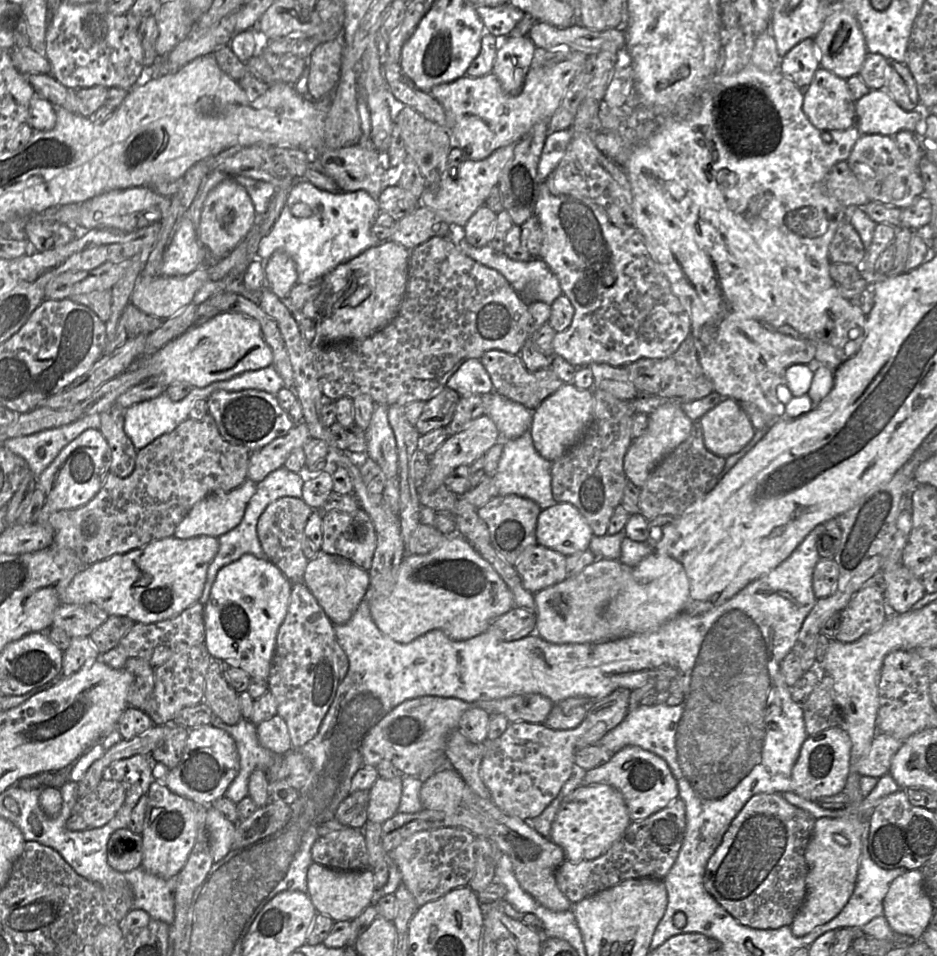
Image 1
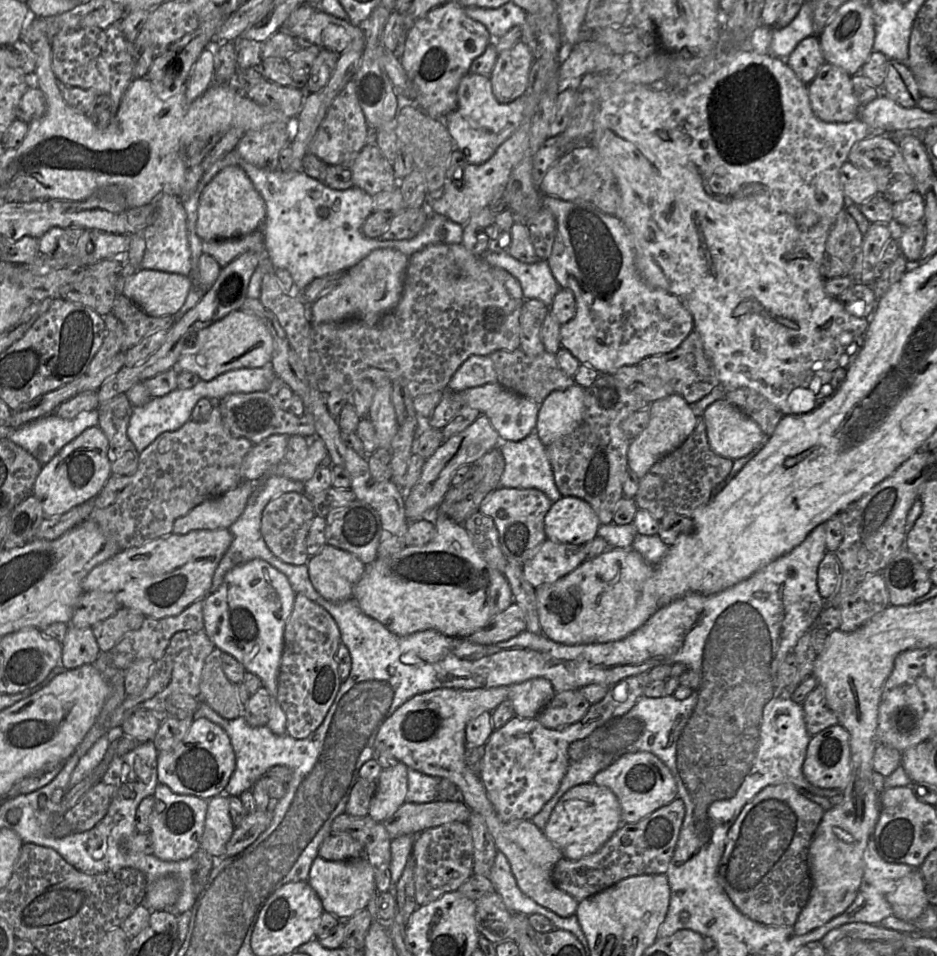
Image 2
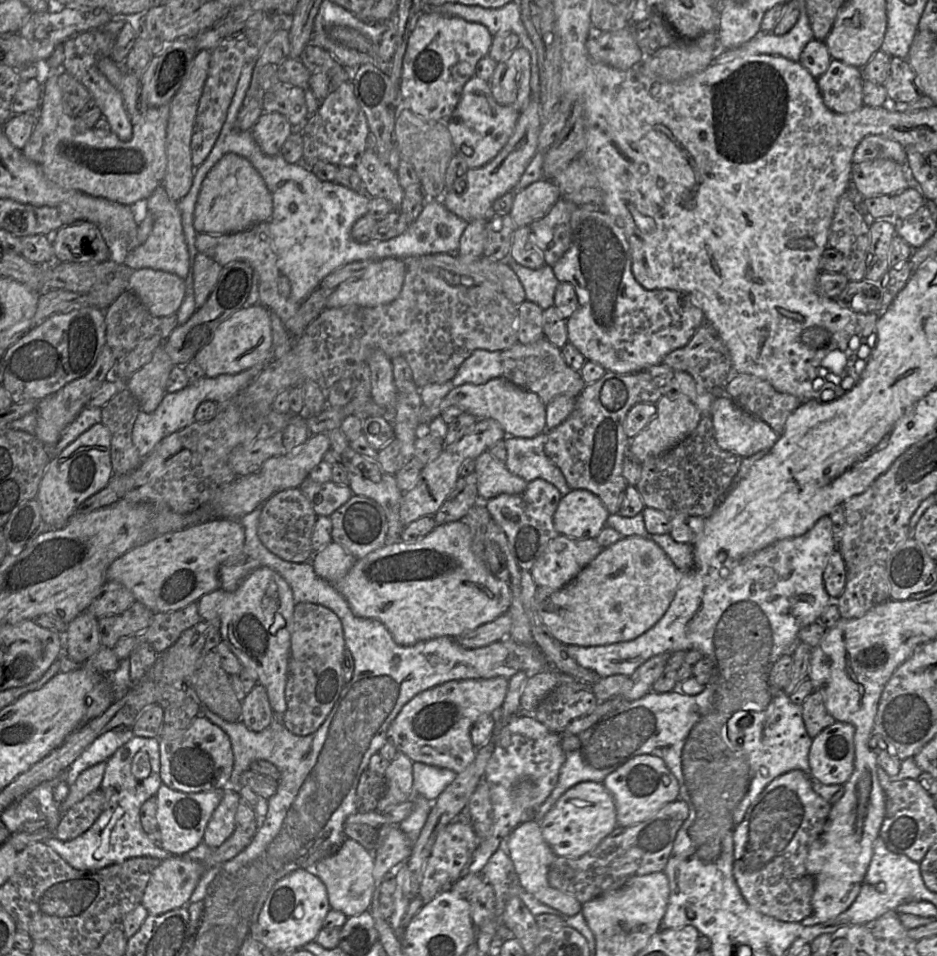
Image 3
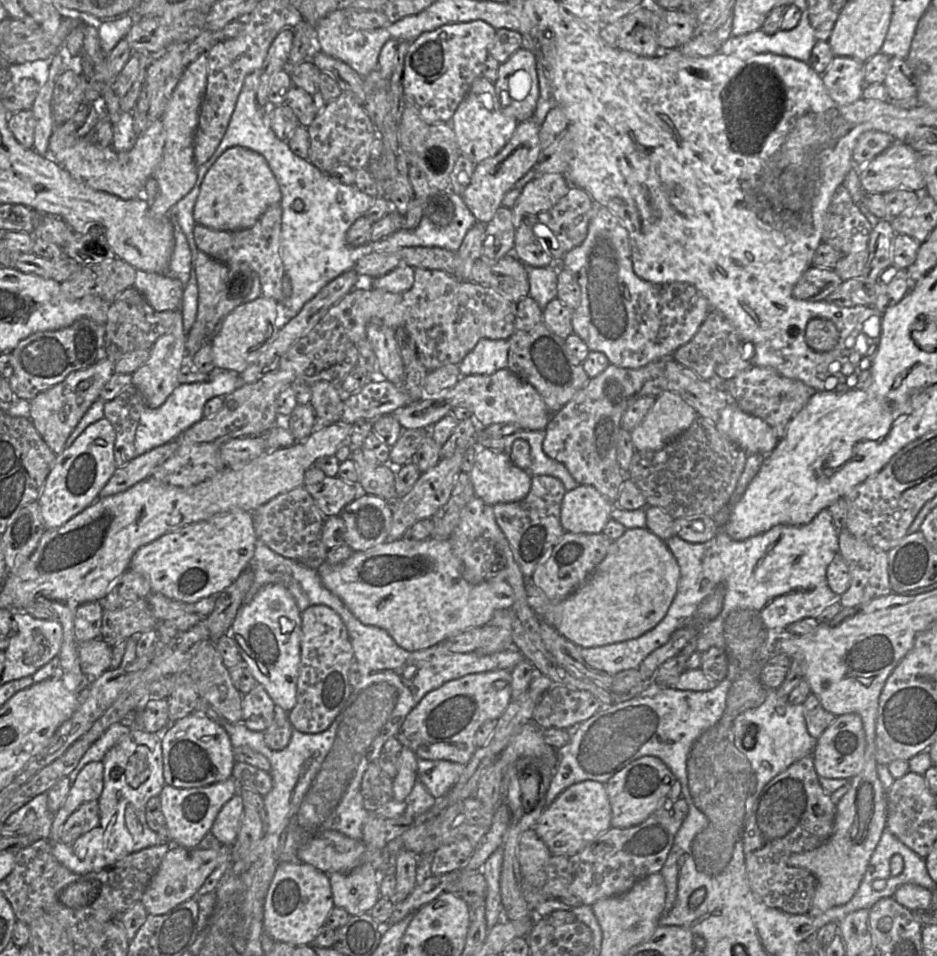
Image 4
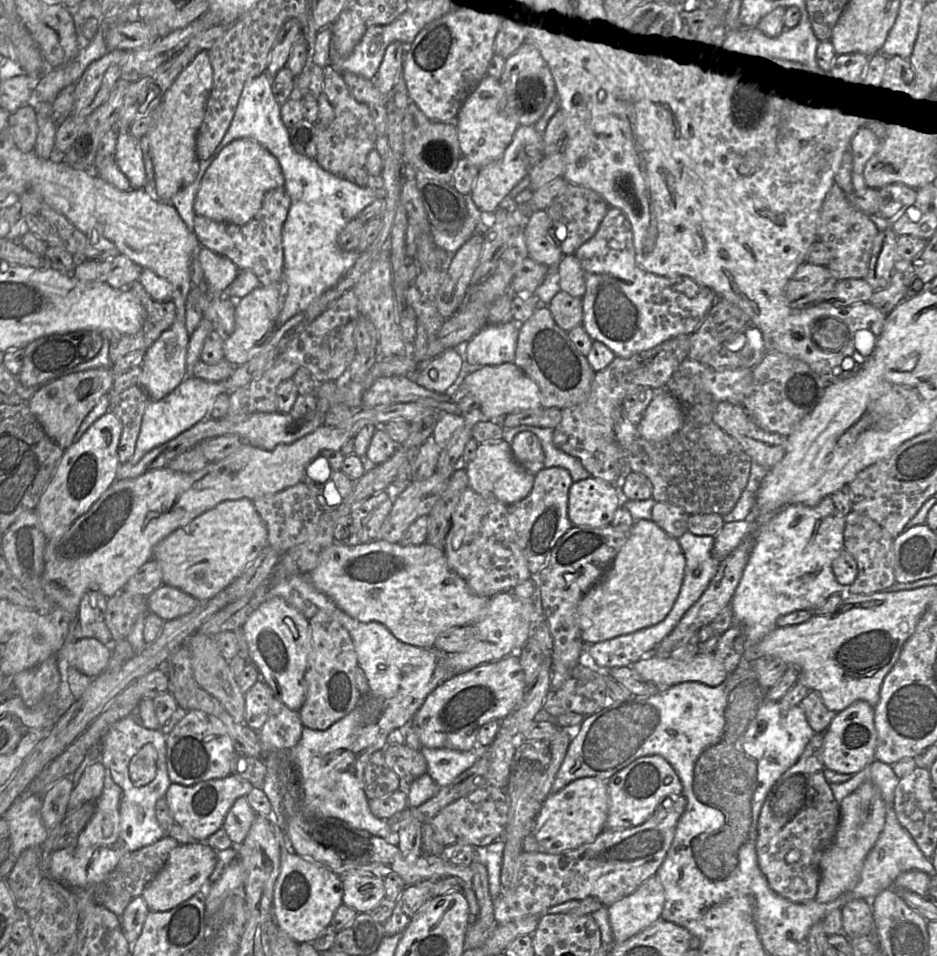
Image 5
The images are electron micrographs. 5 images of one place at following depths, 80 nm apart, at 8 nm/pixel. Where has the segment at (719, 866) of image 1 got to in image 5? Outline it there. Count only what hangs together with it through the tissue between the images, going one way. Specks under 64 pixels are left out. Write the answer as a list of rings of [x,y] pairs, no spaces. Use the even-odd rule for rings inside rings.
[[[815,733],[798,761],[769,790],[761,807],[757,823],[755,848],[761,872],[767,879],[769,887],[776,894],[799,904],[814,900],[816,896],[820,879],[820,859],[832,844],[840,820],[839,803],[824,777],[823,743],[824,733]],[[792,850],[800,852],[800,859],[795,863],[787,863],[786,856]]]

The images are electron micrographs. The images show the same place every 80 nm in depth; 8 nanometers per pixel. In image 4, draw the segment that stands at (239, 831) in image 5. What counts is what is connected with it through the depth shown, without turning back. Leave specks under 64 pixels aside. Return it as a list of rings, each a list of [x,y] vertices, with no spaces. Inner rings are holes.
[[[239,793],[235,794],[221,808],[209,832],[221,845],[230,847],[234,845],[243,810],[243,801]]]

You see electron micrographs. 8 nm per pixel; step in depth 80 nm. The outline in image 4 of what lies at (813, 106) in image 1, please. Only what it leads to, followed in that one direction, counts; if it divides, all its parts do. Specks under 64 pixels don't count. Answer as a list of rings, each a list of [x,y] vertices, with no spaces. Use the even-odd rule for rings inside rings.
[[[835,56],[822,75],[830,97],[840,105],[849,105],[862,97],[865,63],[844,56]]]

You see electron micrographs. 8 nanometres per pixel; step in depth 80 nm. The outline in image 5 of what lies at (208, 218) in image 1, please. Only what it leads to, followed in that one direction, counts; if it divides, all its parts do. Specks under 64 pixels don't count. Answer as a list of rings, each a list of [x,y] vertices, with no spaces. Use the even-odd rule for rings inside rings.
[[[240,138],[228,144],[207,169],[196,196],[197,216],[236,225],[249,223],[261,208],[265,194],[284,187],[285,179],[277,158],[252,138]]]

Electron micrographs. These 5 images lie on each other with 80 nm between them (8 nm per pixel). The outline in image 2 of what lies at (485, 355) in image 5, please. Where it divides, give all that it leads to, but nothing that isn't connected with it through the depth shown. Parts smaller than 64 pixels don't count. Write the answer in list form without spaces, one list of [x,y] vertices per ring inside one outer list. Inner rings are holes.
[[[472,355],[455,372],[448,389],[455,393],[497,383],[497,374],[489,356]]]

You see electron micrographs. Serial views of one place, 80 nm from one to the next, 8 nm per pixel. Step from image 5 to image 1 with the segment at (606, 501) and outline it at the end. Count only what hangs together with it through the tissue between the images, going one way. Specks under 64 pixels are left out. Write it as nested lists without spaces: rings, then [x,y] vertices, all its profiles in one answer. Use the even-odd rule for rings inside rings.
[[[556,503],[543,510],[537,521],[537,545],[565,556],[589,549],[593,532],[579,510],[570,503]]]

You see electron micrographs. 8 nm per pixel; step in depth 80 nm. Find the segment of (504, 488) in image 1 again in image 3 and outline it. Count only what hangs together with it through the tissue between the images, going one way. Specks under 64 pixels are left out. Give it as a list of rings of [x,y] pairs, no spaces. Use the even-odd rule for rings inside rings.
[[[547,432],[532,438],[507,436],[504,439],[506,449],[506,467],[514,475],[528,483],[543,479],[553,484],[565,496],[571,491],[561,470],[546,456],[544,446]]]

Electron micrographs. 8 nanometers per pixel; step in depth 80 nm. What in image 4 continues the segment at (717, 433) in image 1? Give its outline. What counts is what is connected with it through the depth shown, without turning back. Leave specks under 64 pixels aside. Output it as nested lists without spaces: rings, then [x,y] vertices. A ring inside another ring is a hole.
[[[733,402],[720,412],[715,422],[718,431],[750,454],[769,454],[778,444],[779,436],[764,420],[748,414]]]

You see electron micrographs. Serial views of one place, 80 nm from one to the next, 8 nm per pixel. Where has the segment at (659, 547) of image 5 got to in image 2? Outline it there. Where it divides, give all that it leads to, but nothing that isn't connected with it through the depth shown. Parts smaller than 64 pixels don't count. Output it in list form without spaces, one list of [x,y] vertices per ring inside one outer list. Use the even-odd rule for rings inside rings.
[[[608,548],[552,584],[536,588],[542,635],[566,645],[607,643],[626,638],[659,609],[643,589],[654,566],[632,548]]]

